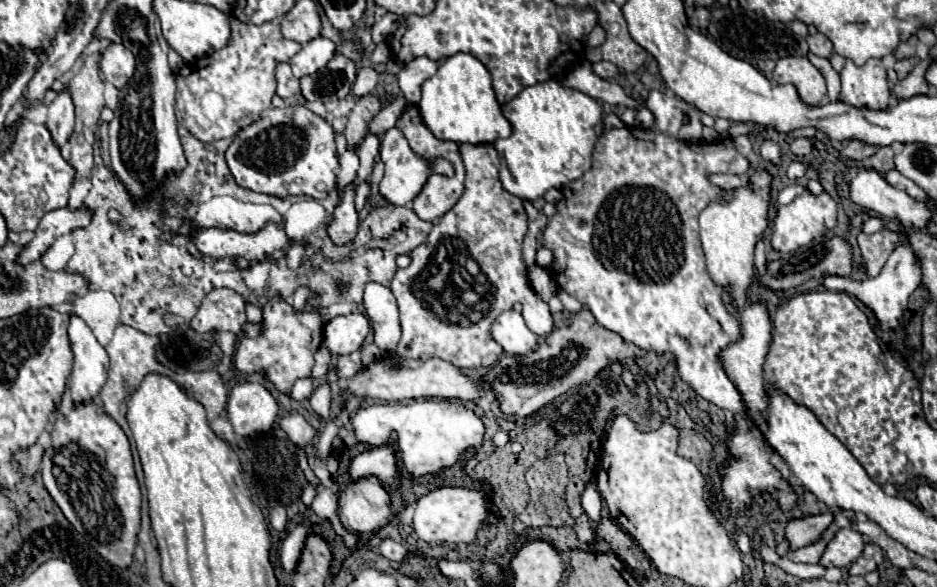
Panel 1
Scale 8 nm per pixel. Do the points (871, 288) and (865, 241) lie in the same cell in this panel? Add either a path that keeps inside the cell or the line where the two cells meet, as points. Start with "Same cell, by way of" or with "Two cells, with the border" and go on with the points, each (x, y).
Two cells, with the border (869, 278), (877, 277), (879, 269)

